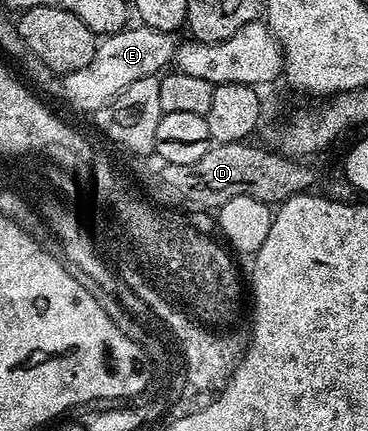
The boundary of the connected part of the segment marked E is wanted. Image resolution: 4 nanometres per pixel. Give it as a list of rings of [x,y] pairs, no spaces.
[[[138,24],[136,28],[126,27],[117,33],[108,34],[98,44],[95,59],[91,59],[87,67],[71,71],[60,78],[61,89],[65,92],[71,108],[89,115],[96,114],[97,110],[103,108],[111,99],[127,91],[131,83],[139,83],[139,79],[157,77],[166,68],[164,65],[174,60],[179,44],[174,34],[149,29],[143,24]]]

